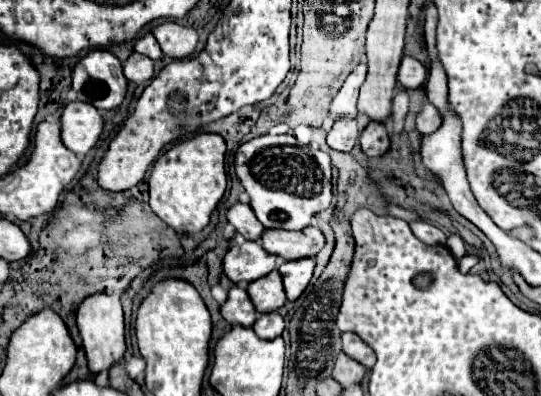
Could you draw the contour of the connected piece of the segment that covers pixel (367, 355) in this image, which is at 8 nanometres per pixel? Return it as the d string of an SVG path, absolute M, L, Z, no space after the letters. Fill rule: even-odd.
M343 332L341 342L343 342L343 352L347 356L351 356L359 364L363 364L367 370L371 370L371 366L375 364L375 352L355 332Z

